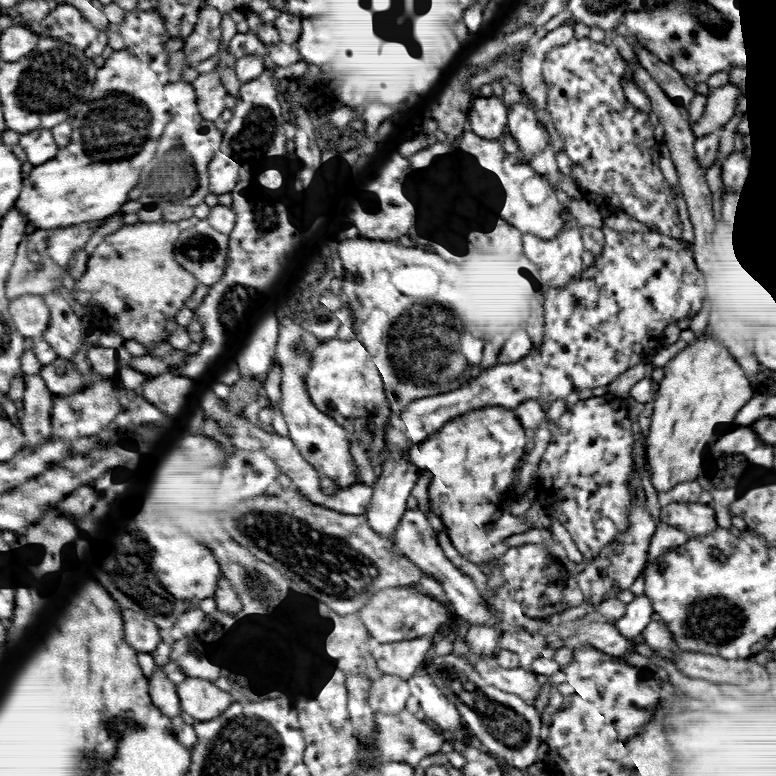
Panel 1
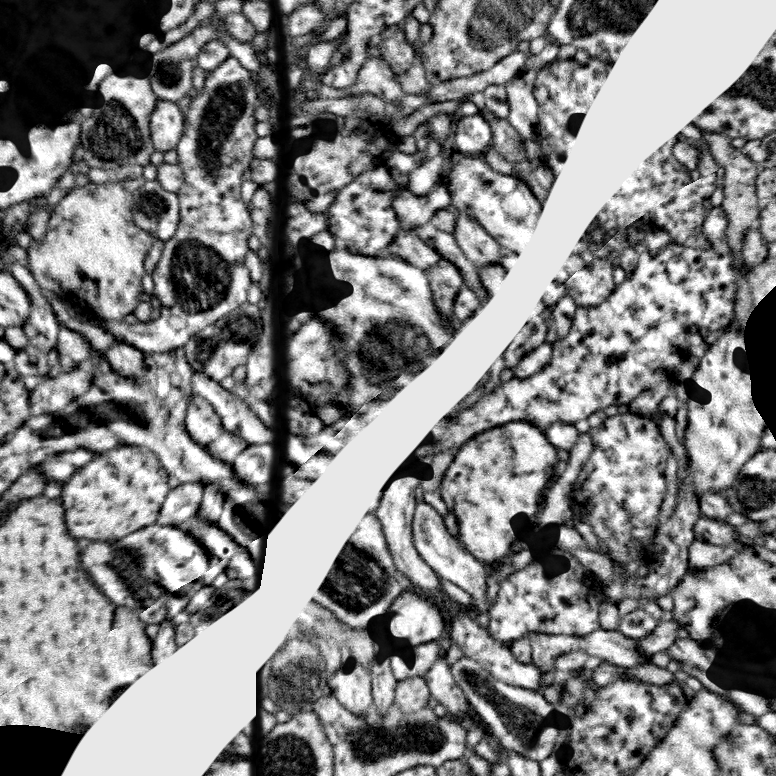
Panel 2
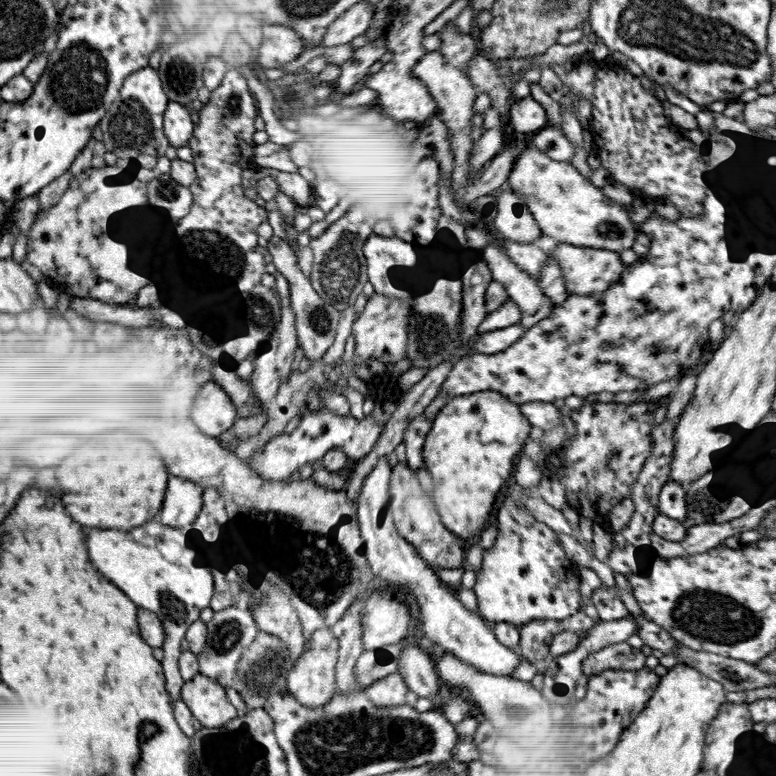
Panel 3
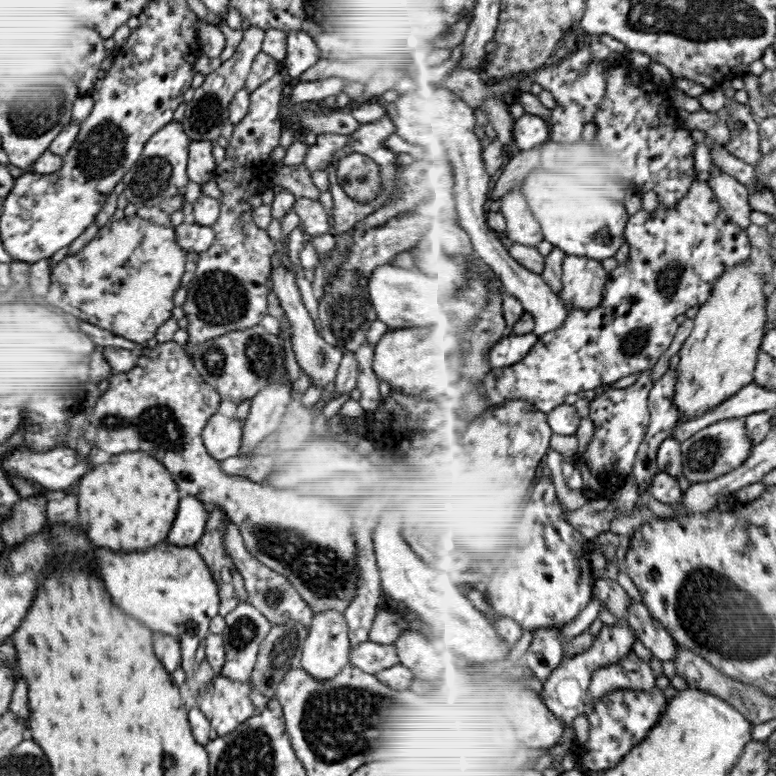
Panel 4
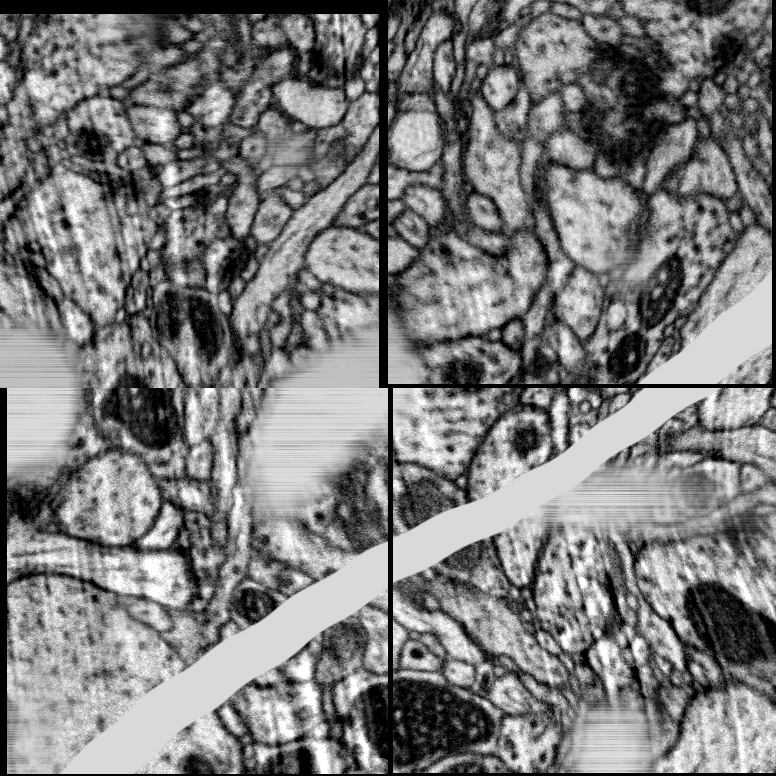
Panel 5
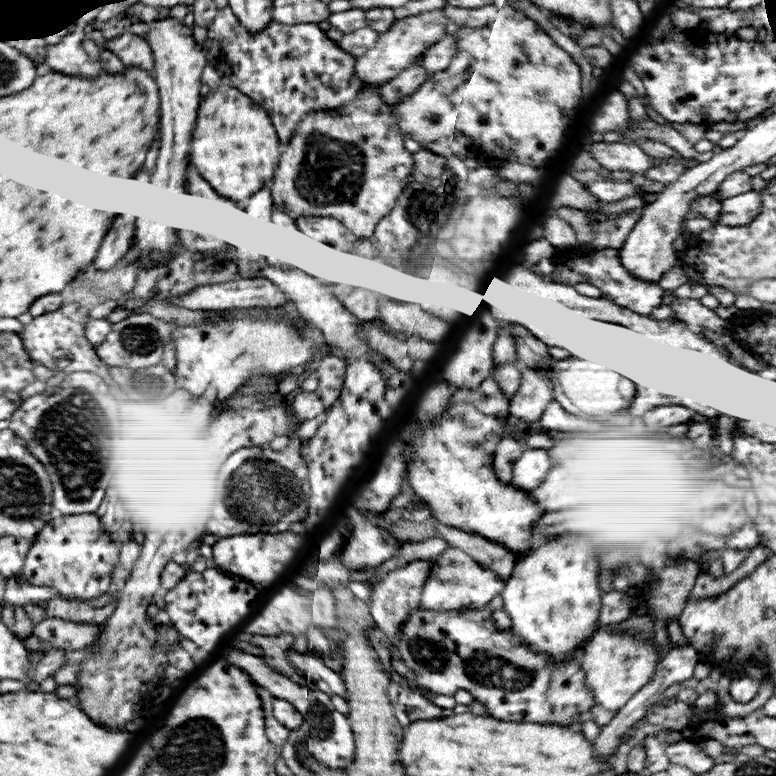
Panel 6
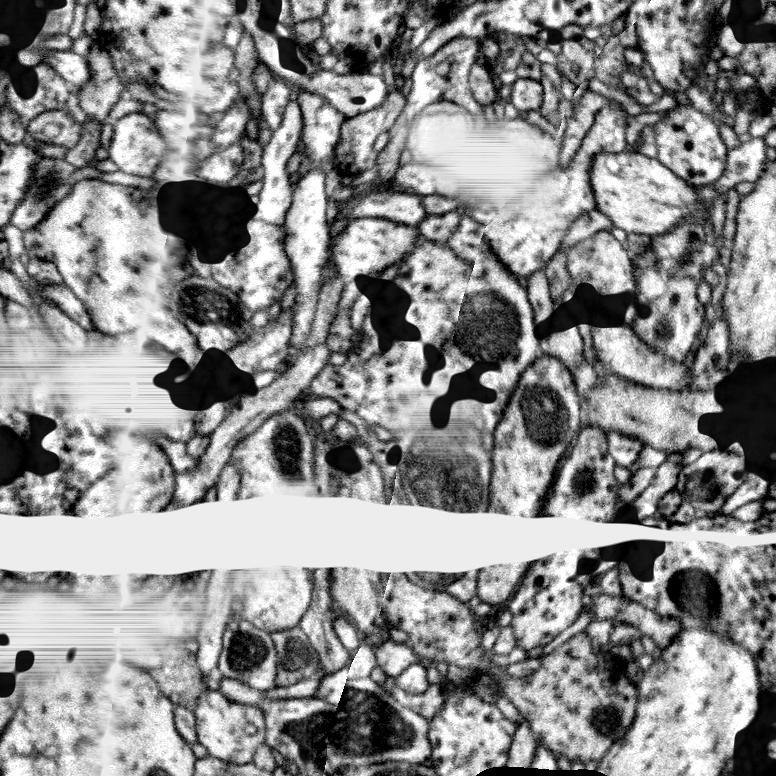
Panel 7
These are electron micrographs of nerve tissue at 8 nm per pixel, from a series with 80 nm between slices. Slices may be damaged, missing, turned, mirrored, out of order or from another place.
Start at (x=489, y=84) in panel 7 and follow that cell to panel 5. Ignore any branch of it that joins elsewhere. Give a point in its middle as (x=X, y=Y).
(x=444, y=70)

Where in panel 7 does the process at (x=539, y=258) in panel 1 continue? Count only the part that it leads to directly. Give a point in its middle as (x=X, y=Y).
(x=600, y=271)

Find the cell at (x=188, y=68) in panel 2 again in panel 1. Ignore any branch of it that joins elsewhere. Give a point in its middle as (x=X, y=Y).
(x=212, y=91)

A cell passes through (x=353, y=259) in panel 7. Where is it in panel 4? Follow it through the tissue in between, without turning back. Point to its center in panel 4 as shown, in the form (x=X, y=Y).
(x=405, y=299)

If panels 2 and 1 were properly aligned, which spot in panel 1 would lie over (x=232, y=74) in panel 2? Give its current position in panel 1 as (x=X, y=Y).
(x=266, y=90)

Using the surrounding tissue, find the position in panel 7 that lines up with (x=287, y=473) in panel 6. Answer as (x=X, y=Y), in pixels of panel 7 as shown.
(x=424, y=441)

